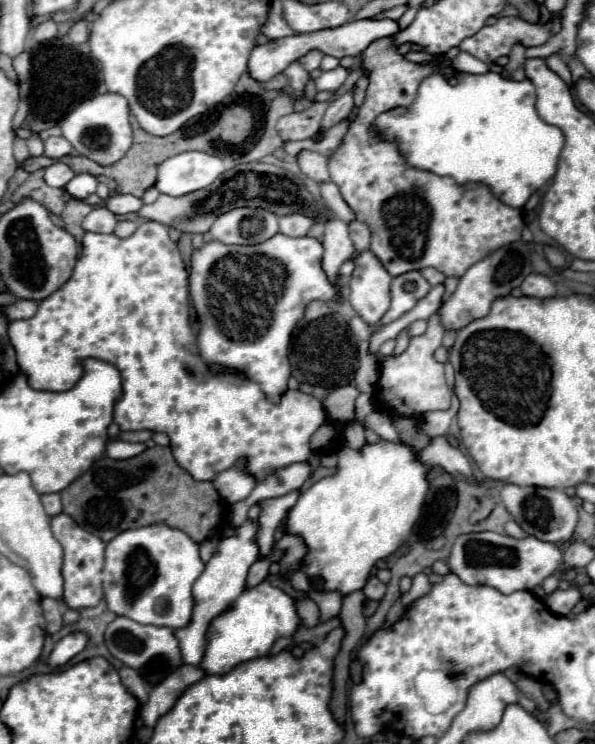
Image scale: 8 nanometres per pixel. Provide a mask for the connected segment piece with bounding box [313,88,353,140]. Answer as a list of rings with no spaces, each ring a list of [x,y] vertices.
[[[351,88],[349,92],[345,92],[343,96],[335,98],[335,100],[327,106],[327,110],[325,110],[325,114],[323,114],[323,120],[321,120],[321,128],[319,128],[319,132],[317,132],[313,138],[315,138],[315,140],[321,140],[323,130],[327,130],[327,128],[339,124],[341,120],[345,120],[351,110],[353,110],[353,88]]]

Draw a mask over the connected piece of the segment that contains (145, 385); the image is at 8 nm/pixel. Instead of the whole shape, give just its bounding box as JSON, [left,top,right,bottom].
[9,222,327,480]

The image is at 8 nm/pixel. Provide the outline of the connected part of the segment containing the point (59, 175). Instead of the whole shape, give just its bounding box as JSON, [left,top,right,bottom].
[45,162,75,188]

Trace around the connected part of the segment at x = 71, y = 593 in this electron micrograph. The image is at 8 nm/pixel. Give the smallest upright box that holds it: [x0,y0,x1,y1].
[51,514,105,608]

